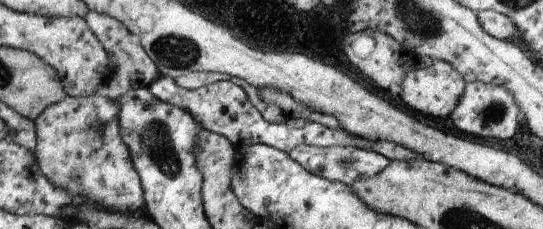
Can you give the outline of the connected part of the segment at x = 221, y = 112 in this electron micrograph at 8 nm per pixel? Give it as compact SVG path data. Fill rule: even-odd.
M170 77L160 78L149 86L151 93L161 101L187 110L202 125L203 129L225 136L234 148L244 145L268 145L279 151L290 153L300 145L316 145L331 147L334 145L355 146L351 134L342 128L331 129L309 121L303 128L291 128L285 123L270 124L250 102L245 90L230 81L218 81L197 89L185 89L175 83Z

